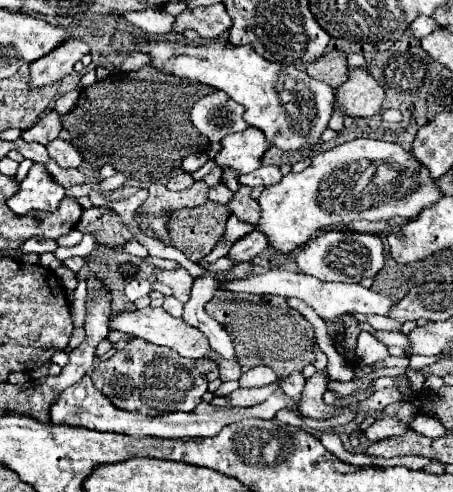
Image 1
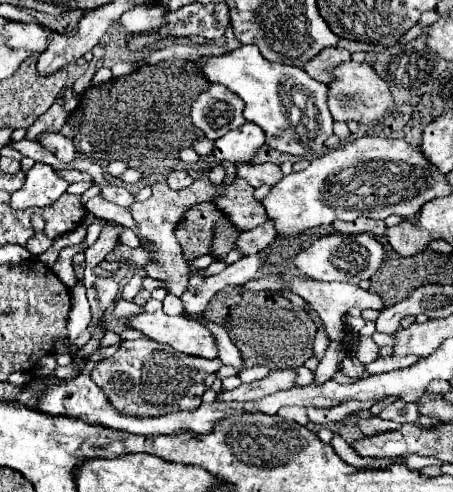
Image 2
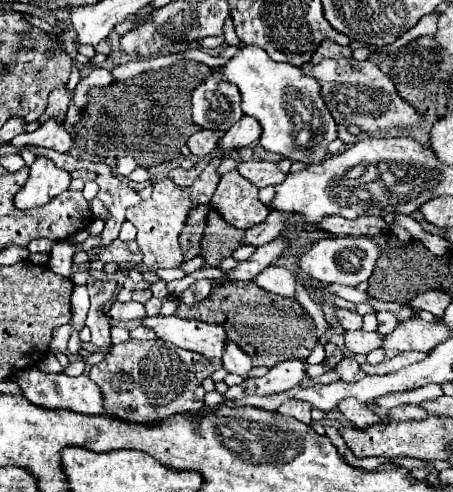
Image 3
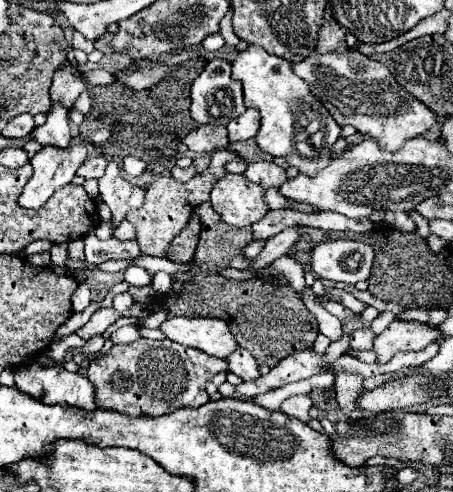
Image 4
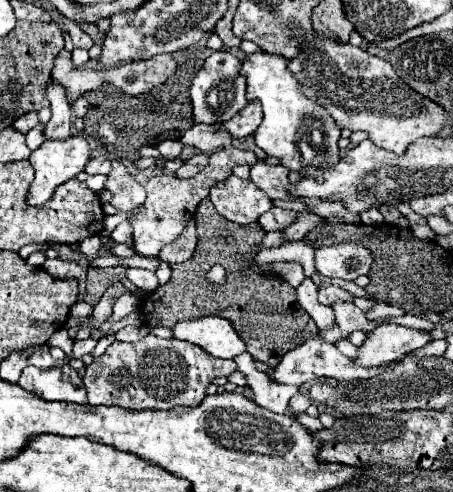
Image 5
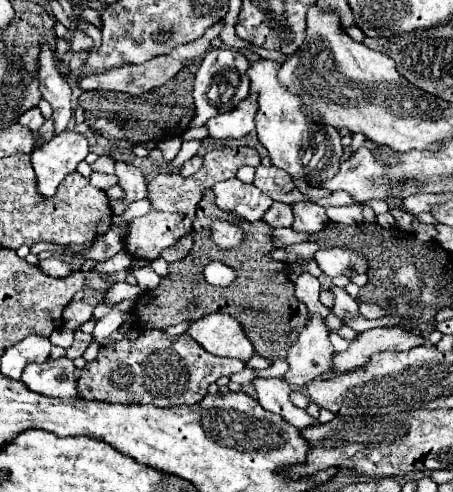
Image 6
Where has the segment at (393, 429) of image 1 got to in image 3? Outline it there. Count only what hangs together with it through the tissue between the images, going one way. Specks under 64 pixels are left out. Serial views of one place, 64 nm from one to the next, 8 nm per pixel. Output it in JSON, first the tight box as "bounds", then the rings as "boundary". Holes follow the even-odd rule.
{"bounds":[338,398,382,428],"boundary":[[[344,398],[344,402],[338,404],[338,410],[346,416],[346,420],[350,420],[356,428],[366,428],[372,424],[382,422],[382,418],[378,418],[364,402],[356,400],[356,398]]]}

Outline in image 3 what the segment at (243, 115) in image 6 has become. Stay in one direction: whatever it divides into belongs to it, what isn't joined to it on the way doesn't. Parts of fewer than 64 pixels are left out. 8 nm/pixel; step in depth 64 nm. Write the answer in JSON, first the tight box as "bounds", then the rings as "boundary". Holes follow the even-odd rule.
{"bounds":[220,116,260,152],"boundary":[[[242,116],[238,122],[234,122],[230,126],[230,130],[226,132],[226,136],[220,140],[220,152],[230,152],[234,148],[242,148],[248,146],[252,142],[256,142],[260,138],[260,124],[256,118],[252,116]]]}

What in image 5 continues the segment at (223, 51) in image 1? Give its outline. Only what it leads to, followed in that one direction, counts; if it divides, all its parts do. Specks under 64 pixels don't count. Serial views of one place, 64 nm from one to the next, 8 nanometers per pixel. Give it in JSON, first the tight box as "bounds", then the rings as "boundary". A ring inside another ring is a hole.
{"bounds":[240,52,340,172],"boundary":[[[256,52],[250,54],[248,60],[242,62],[240,74],[246,76],[248,88],[246,98],[260,100],[264,120],[258,126],[254,138],[256,144],[268,154],[280,160],[280,164],[294,172],[304,172],[304,168],[334,168],[336,162],[340,162],[340,148],[338,138],[340,130],[336,124],[332,124],[332,118],[322,112],[322,108],[314,106],[302,92],[298,80],[286,70],[288,60],[284,56]]]}

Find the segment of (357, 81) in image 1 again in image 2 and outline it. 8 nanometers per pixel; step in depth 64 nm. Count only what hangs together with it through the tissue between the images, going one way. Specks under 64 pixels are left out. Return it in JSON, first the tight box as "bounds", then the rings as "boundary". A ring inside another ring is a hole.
{"bounds":[328,60,396,126],"boundary":[[[348,60],[334,66],[330,70],[330,76],[332,76],[332,82],[328,84],[328,106],[334,120],[340,120],[340,122],[354,120],[358,124],[376,126],[384,118],[392,116],[392,112],[396,110],[390,86],[376,74],[376,70],[370,64]]]}

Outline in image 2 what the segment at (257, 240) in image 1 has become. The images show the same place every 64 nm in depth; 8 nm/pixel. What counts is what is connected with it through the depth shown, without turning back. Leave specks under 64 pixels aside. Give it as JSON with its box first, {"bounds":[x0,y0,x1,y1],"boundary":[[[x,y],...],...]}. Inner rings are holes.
{"bounds":[236,220,276,256],"boundary":[[[266,220],[266,224],[260,224],[248,232],[240,232],[238,240],[236,240],[236,248],[250,256],[254,252],[260,252],[264,250],[272,240],[276,238],[276,228],[274,228],[274,222],[272,220]]]}

